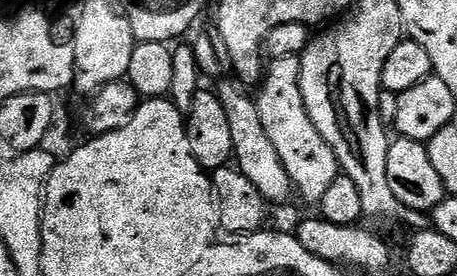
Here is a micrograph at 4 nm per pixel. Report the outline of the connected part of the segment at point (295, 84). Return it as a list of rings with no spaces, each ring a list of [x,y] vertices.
[[[286,55],[274,60],[262,87],[259,95],[257,93],[261,125],[265,125],[265,133],[269,133],[269,141],[273,141],[273,149],[277,149],[277,157],[281,157],[298,198],[300,195],[305,202],[317,205],[321,197],[325,197],[329,185],[341,174],[341,168],[325,137],[317,133],[317,125],[313,125],[305,107],[299,84],[299,56]]]

